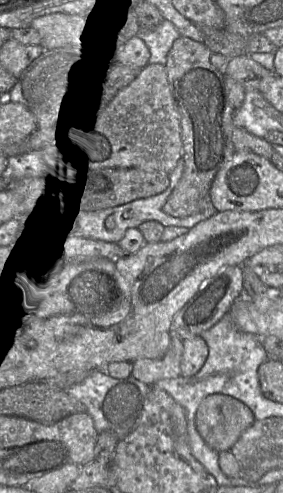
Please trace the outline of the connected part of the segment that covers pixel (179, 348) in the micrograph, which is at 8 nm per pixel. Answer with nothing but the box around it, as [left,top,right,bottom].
[130,335,183,385]

